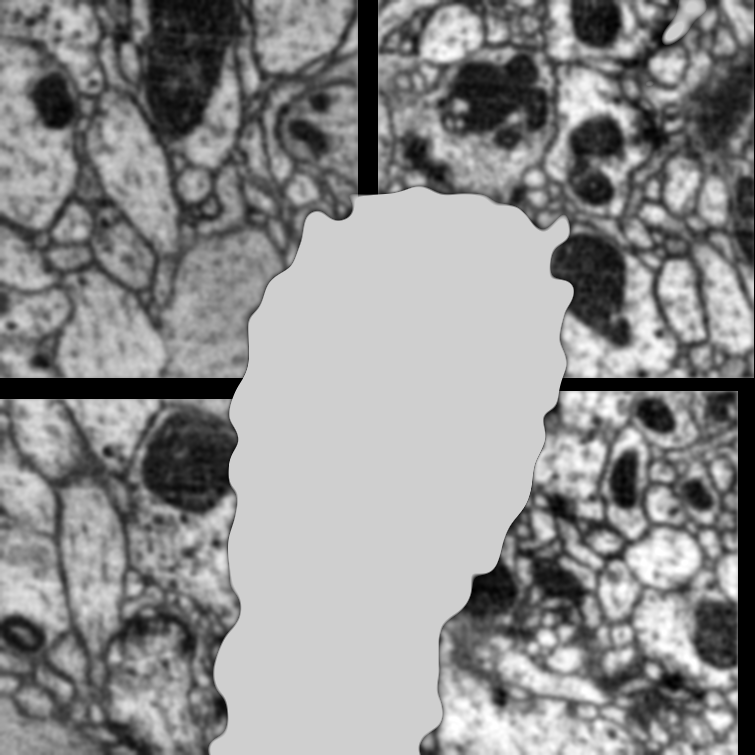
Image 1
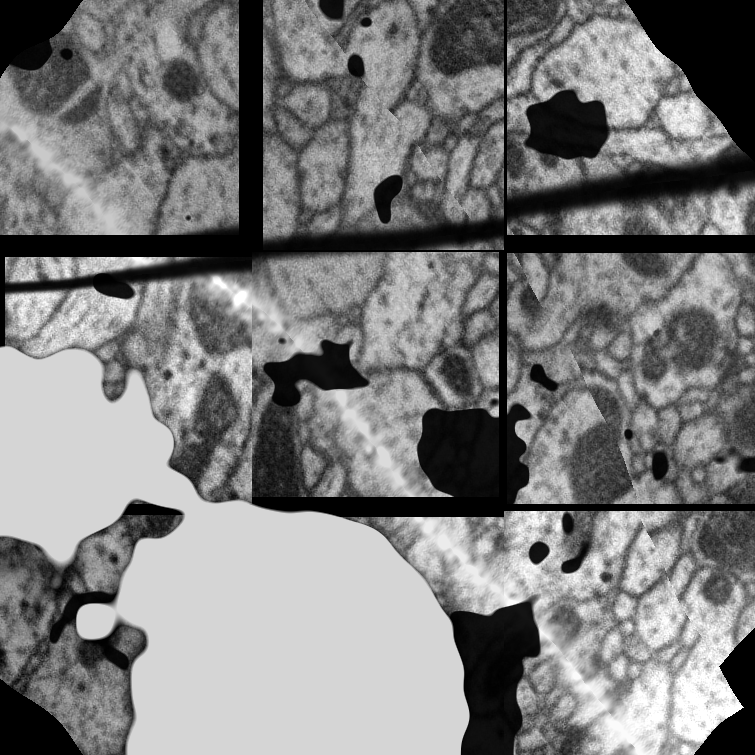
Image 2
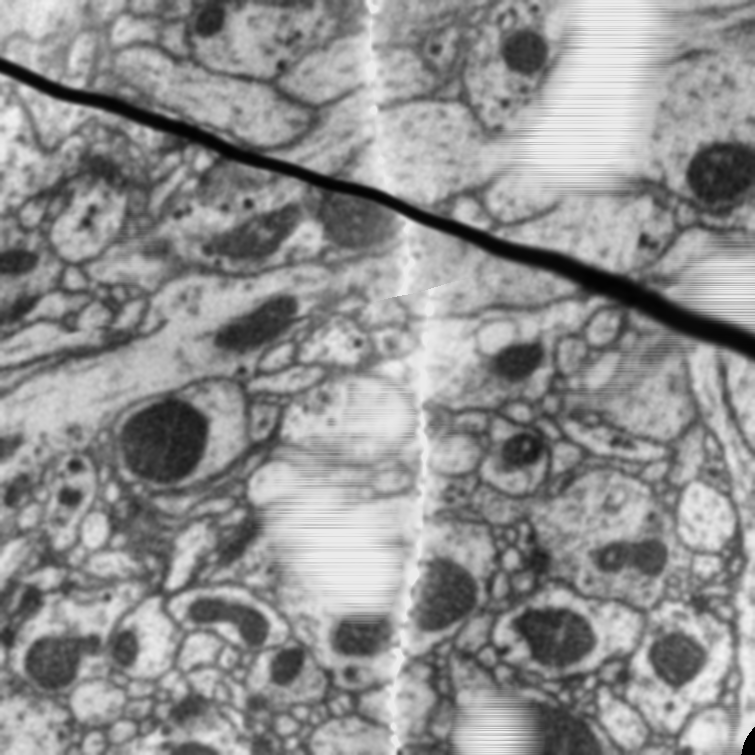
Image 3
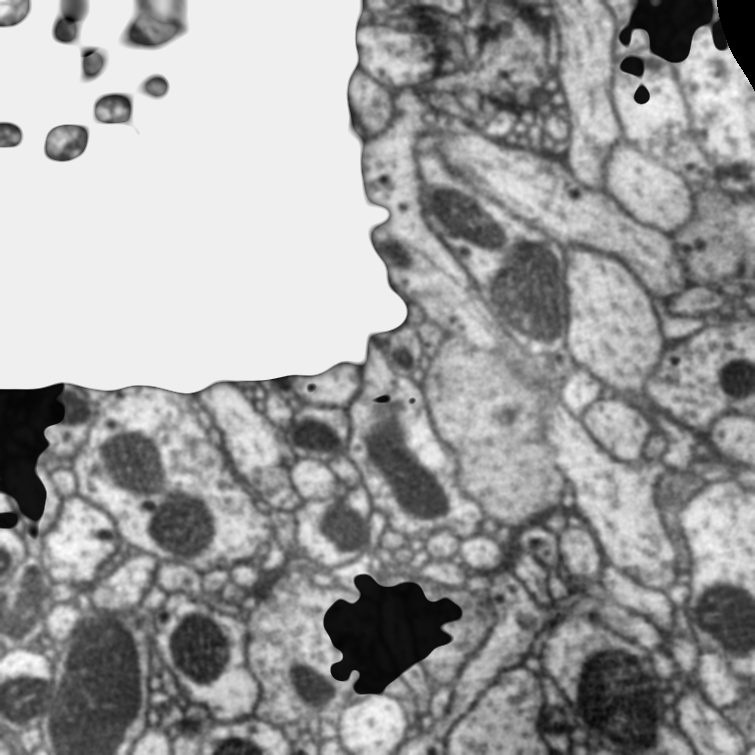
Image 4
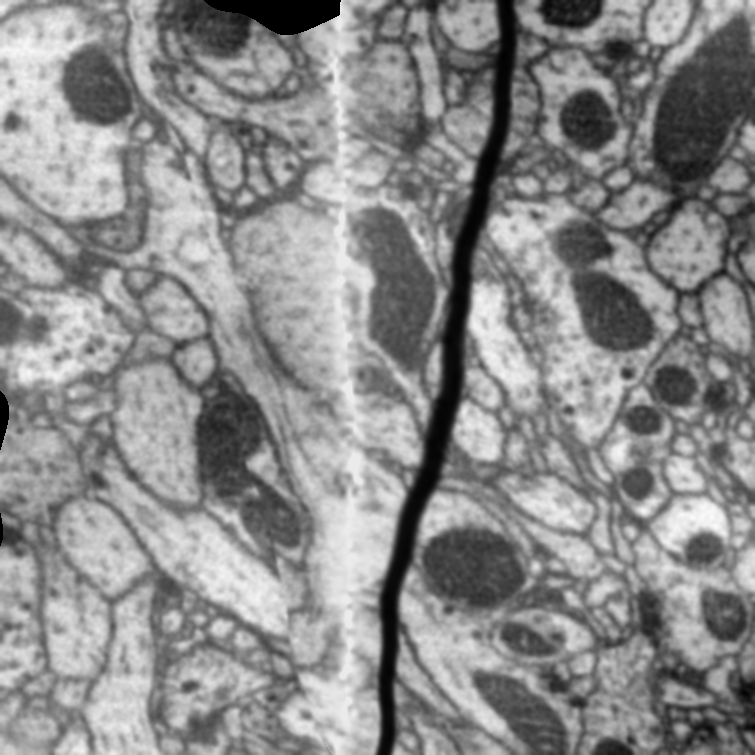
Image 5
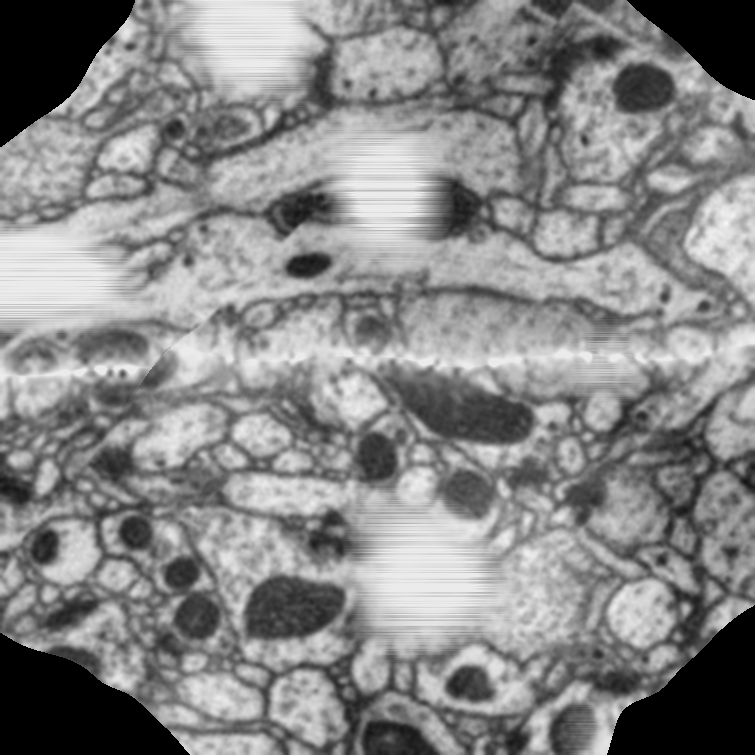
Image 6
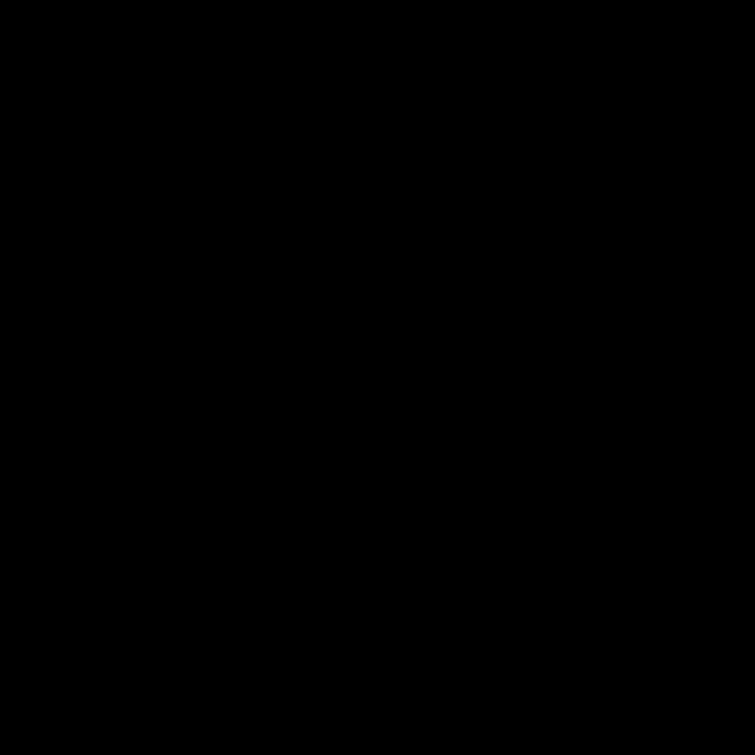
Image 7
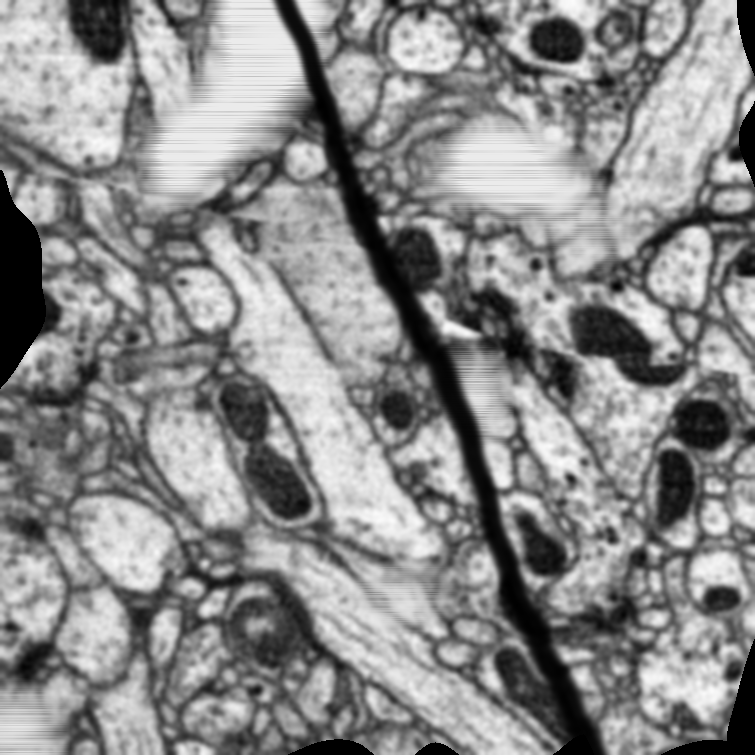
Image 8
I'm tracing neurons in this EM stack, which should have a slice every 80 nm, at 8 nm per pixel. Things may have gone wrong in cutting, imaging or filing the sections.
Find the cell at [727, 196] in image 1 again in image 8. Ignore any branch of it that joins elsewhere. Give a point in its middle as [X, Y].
[729, 202]

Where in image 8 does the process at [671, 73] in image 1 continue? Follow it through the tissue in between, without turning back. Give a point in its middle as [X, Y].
[667, 21]

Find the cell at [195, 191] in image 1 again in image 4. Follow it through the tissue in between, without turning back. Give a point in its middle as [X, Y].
[579, 556]

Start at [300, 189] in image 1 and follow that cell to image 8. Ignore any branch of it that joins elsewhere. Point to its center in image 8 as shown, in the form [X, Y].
[305, 160]

